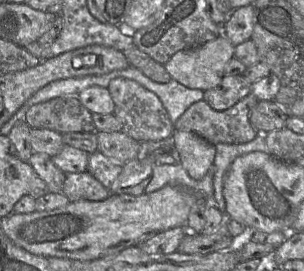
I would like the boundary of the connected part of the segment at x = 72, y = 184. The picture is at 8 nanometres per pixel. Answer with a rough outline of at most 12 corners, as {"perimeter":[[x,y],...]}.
{"perimeter":[[87,171],[66,174],[69,202],[102,201],[111,194]]}

